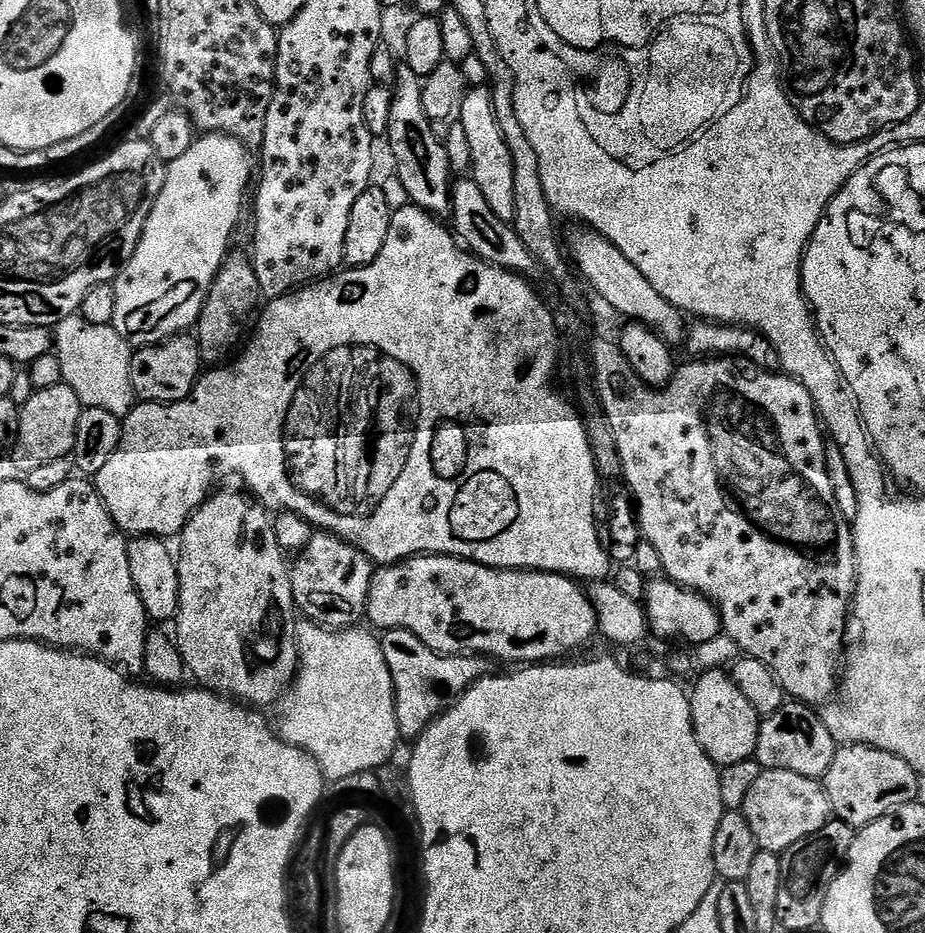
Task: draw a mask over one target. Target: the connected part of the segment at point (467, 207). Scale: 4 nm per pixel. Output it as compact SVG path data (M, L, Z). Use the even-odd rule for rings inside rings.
M460 178L453 183L451 216L453 224L451 227L454 229L455 235L467 245L472 255L480 257L487 264L493 264L511 272L532 274L528 272L537 271L538 265L535 257L522 244L522 238L518 238L516 229L512 227L511 223L498 218L498 214L494 214L494 210L490 210L490 202L486 202L486 194L482 194L476 180Z

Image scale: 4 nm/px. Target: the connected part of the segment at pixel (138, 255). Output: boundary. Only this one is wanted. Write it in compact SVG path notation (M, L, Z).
M209 132L196 139L190 146L190 150L186 150L186 154L182 154L182 158L174 158L167 165L162 194L158 194L158 202L154 202L154 210L150 210L150 218L146 218L146 226L142 230L142 238L138 242L134 254L124 263L124 267L121 268L114 281L116 297L114 298L114 318L111 325L129 346L160 344L164 340L169 340L172 336L178 336L195 329L196 323L200 320L200 315L204 309L206 298L214 286L214 278L218 274L218 270L224 265L224 259L230 255L230 249L233 247L233 245L231 246L232 235L235 234L236 227L240 224L240 215L244 212L244 199L247 196L249 199L250 196L248 179L251 176L253 179L254 176L254 160L253 157L251 160L248 155L250 155L249 149L238 138L226 136L223 132Z

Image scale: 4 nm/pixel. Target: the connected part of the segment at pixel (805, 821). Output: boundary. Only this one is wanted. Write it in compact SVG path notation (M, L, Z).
M790 770L761 771L758 782L754 782L750 794L746 794L742 811L746 822L750 822L750 830L754 830L757 849L777 854L809 834L818 834L818 830L822 830L822 826L833 819L823 783Z

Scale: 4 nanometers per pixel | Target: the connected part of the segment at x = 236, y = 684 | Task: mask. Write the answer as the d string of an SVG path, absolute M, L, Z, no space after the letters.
M213 491L180 531L176 562L180 575L180 608L174 621L177 632L174 639L185 669L191 679L192 676L196 679L193 681L245 706L264 710L260 708L276 699L279 701L296 679L296 669L300 666L300 652L296 649L298 609L292 597L290 564L287 559L284 561L286 552L275 537L273 517L240 492Z

